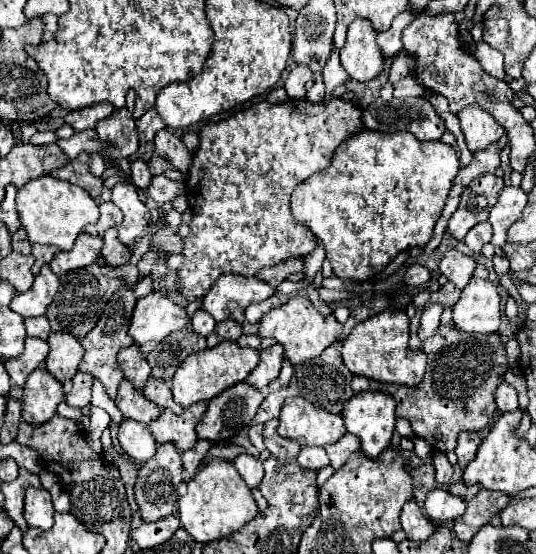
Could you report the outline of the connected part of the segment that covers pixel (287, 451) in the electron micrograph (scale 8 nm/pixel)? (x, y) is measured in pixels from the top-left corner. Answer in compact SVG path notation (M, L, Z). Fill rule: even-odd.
M269 420L265 422L265 430L263 430L263 440L265 440L265 448L271 452L271 456L281 462L281 464L289 464L293 460L297 460L297 454L301 450L301 446L293 440L281 438L277 434L277 420Z

